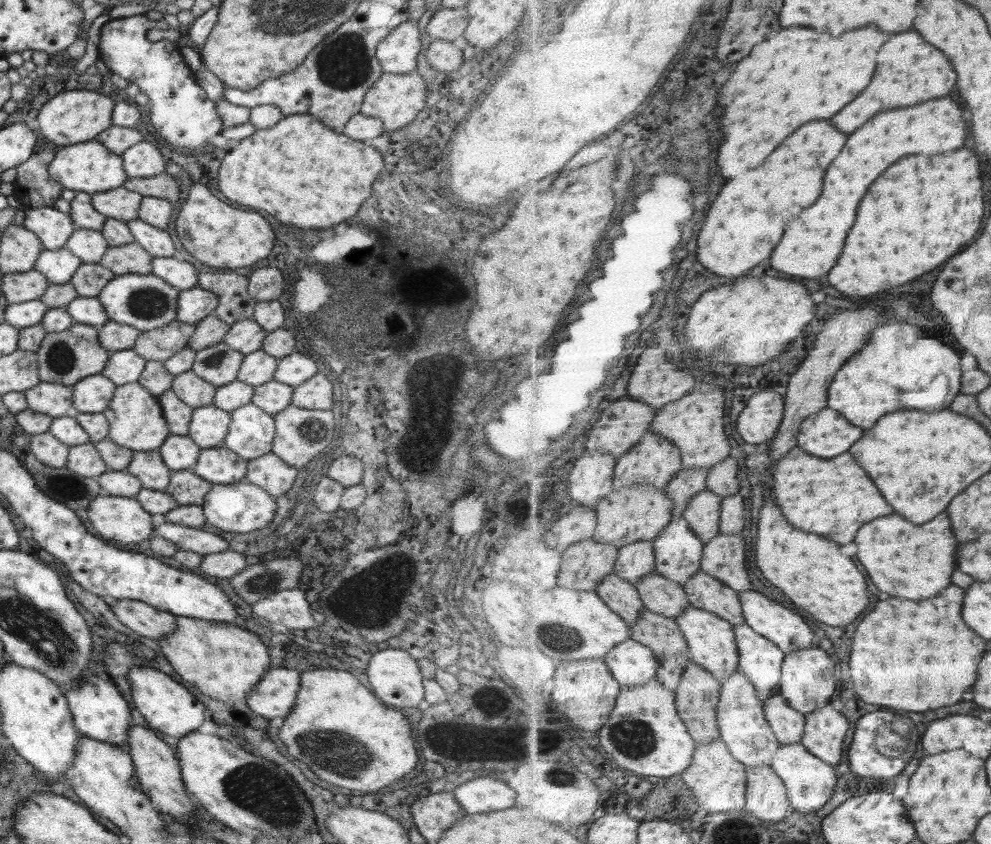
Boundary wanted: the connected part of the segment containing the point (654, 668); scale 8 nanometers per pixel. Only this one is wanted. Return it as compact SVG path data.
M632 638L607 654L605 660L624 687L639 687L657 678L661 661L650 647Z

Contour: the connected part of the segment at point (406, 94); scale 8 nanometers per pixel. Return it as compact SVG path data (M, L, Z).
M417 70L410 74L382 71L380 78L366 91L359 112L379 118L384 122L384 130L398 130L416 118L416 114L424 108L424 102L426 102L426 84Z

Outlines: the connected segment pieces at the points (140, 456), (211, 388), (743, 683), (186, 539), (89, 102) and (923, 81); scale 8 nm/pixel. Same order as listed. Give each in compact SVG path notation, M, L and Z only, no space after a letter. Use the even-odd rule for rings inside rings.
M158 450L135 451L126 472L138 478L144 488L159 491L165 491L172 474Z
M188 371L173 378L171 391L187 406L195 408L213 405L217 386Z
M738 670L723 682L721 704L719 705L719 727L724 739L739 761L747 766L773 766L779 748L783 745L777 733L770 726L765 713L765 703L759 697L758 687L746 673Z
M165 521L153 527L153 534L170 540L182 550L191 550L200 556L228 550L228 542L223 537L201 528L190 528Z
M70 90L48 100L40 109L36 120L39 122L40 132L50 142L68 146L76 142L94 140L100 132L112 125L112 108L114 108L114 100L108 96L102 96L102 93L90 92L90 90Z
M904 32L890 40L886 48L882 48L882 68L878 68L878 76L874 84L858 98L854 104L848 104L838 116L834 116L834 124L842 128L842 132L854 134L864 126L864 122L872 120L876 114L884 110L892 110L898 106L914 106L926 100L948 96L959 81L959 72L952 68L952 62L946 52L926 42L920 32Z

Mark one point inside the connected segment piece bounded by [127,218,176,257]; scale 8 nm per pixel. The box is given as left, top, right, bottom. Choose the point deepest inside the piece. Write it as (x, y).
(156, 241)

